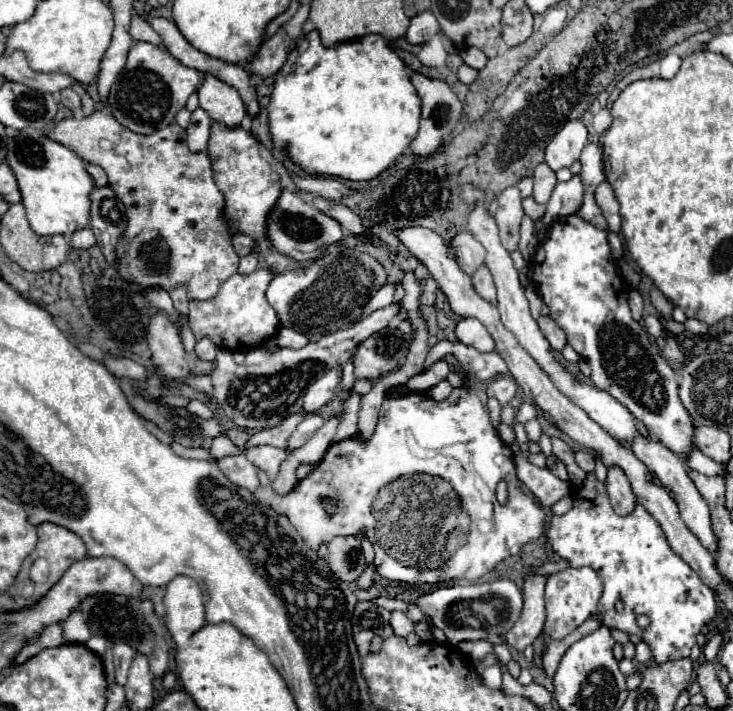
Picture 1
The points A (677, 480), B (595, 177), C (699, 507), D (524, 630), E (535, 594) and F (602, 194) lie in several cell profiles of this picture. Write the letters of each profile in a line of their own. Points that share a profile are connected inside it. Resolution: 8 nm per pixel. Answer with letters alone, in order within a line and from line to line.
A C
B
D E
F

